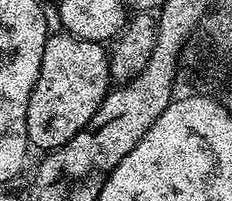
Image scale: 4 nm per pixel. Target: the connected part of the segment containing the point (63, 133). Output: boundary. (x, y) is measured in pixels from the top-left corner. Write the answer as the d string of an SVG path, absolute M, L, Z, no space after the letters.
M67 34L49 35L46 42L46 50L42 50L42 64L38 70L38 82L34 82L34 90L30 94L30 106L26 106L26 134L29 145L33 149L41 148L41 153L53 152L55 148L60 148L98 110L98 106L104 101L105 96L110 91L110 81L108 78L108 55L103 43L94 40L79 40Z

